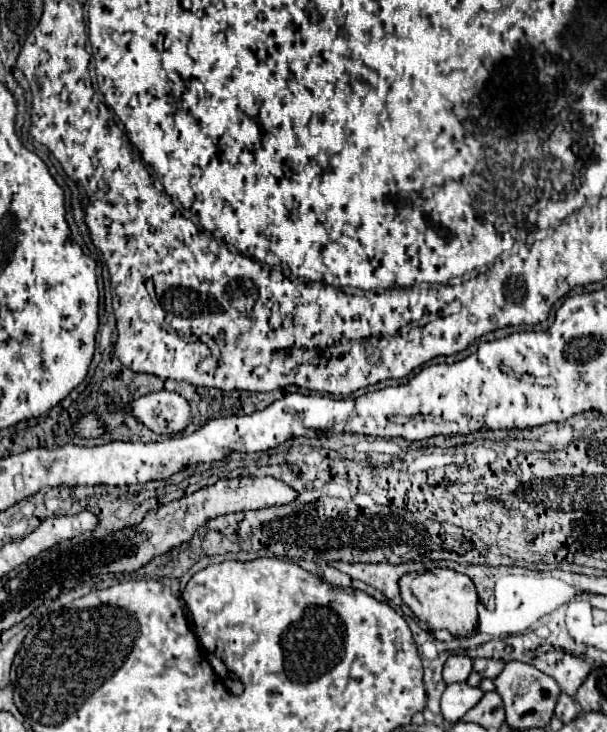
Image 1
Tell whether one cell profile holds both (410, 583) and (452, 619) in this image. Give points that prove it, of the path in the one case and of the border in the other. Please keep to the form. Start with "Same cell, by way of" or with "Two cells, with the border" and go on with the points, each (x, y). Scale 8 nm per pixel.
Same cell, by way of (433, 605)

